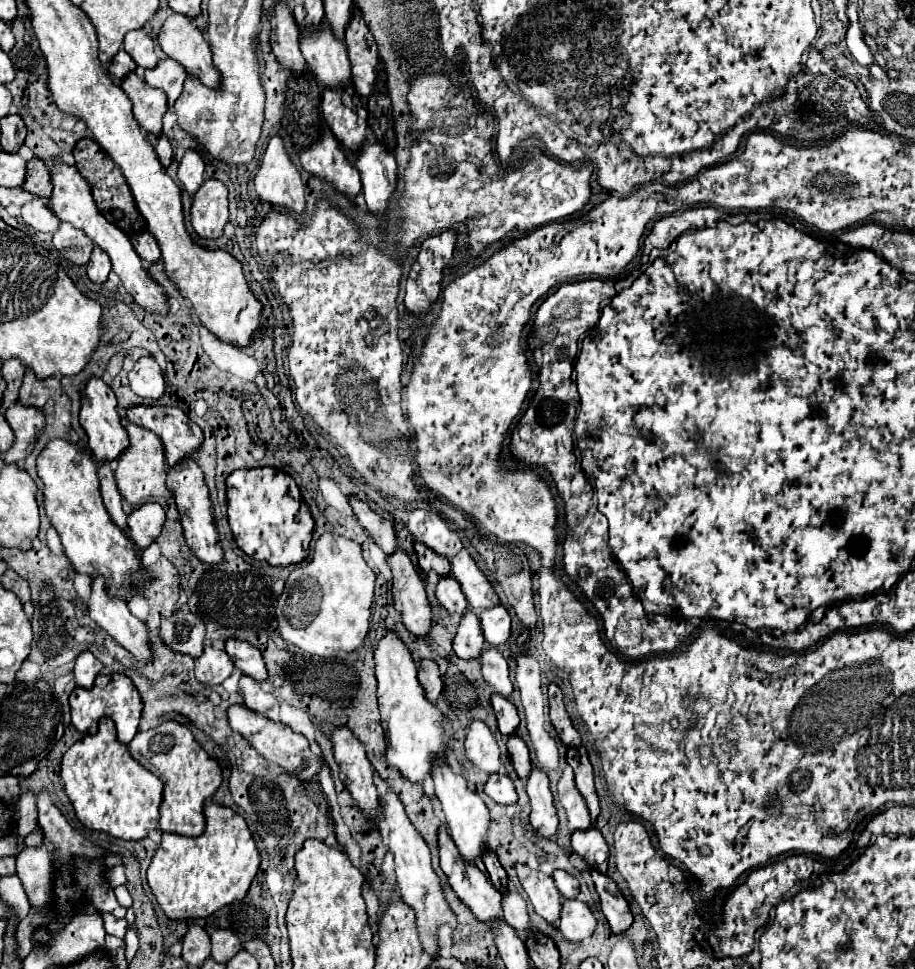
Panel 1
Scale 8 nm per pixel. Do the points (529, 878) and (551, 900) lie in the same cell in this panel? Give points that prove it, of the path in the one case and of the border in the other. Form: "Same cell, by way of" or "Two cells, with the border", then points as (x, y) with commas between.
Same cell, by way of (535, 895)

